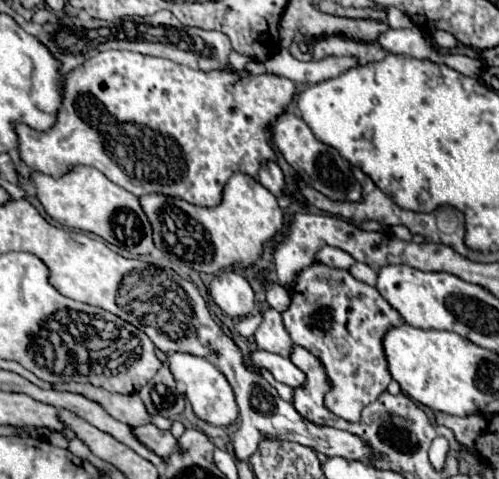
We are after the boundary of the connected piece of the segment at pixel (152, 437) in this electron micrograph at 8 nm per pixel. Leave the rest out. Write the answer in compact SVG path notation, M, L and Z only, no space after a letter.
M144 424L144 426L134 426L132 428L134 436L148 448L152 450L156 456L160 458L166 458L170 456L172 452L176 452L178 444L176 444L176 438L166 432L166 430L158 430L154 424Z

